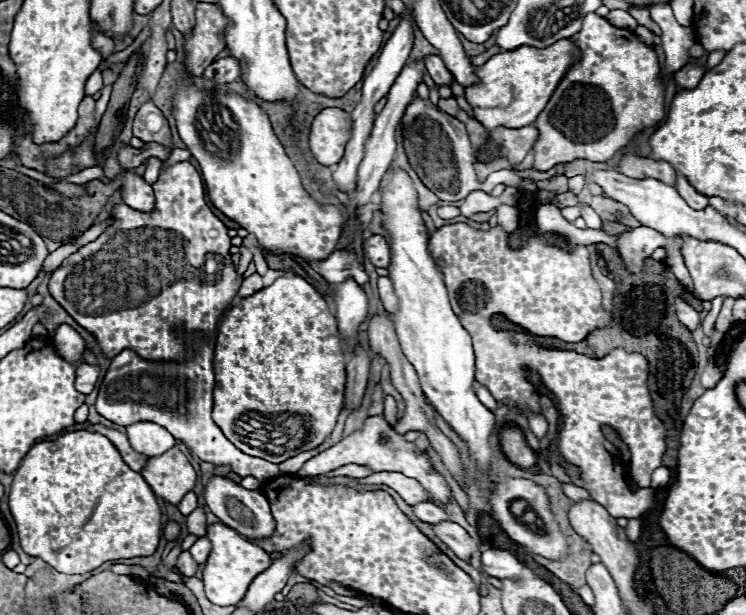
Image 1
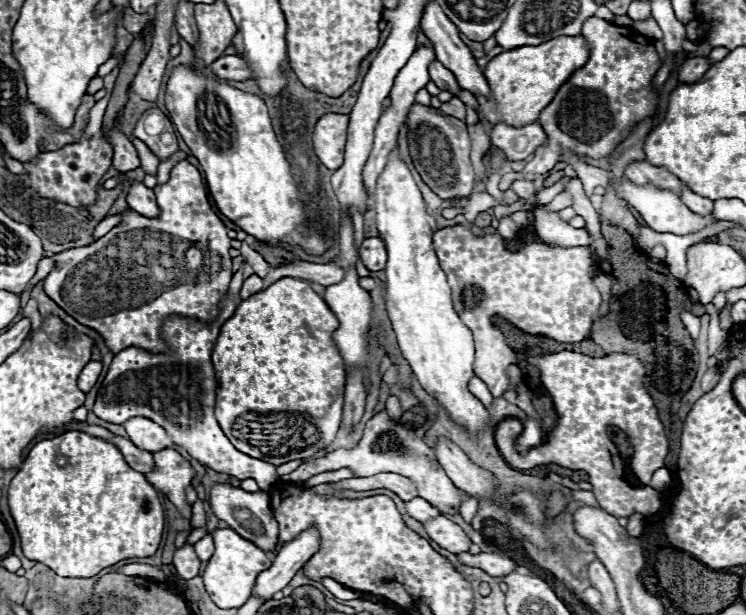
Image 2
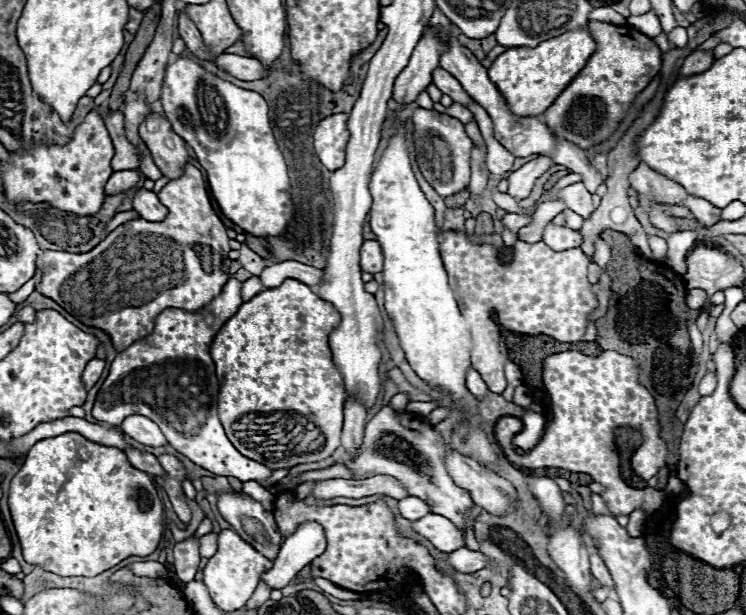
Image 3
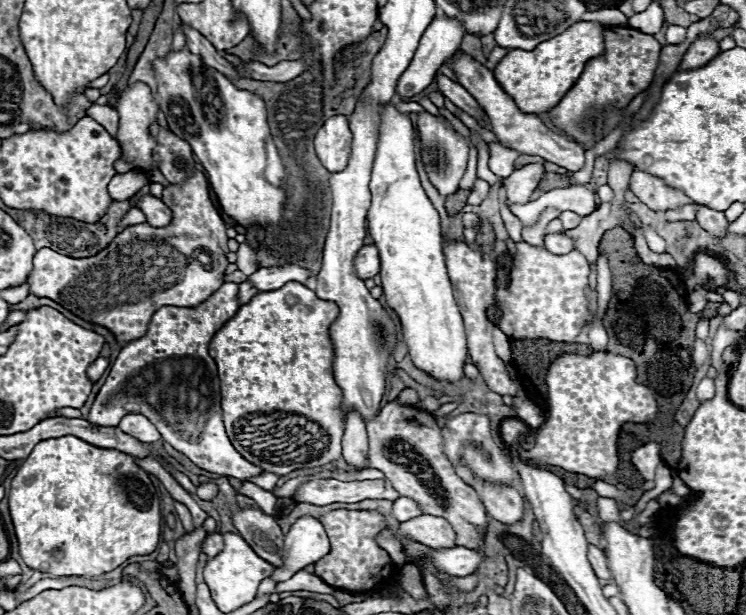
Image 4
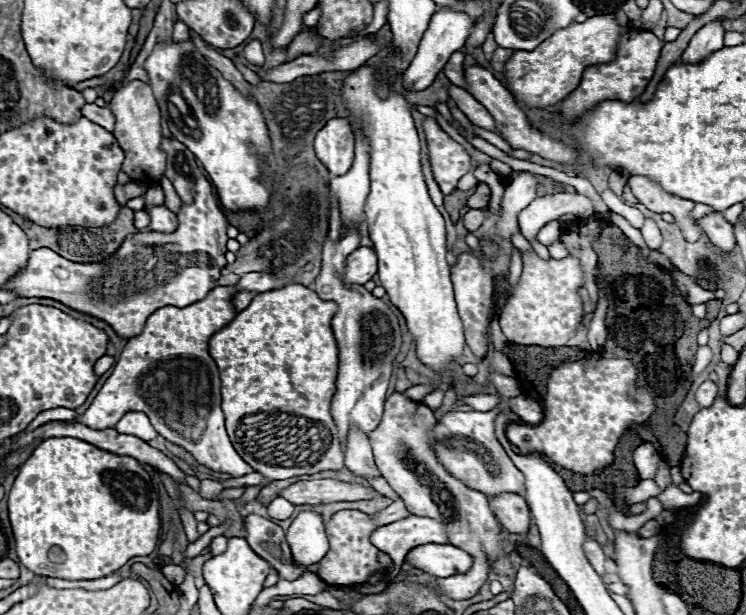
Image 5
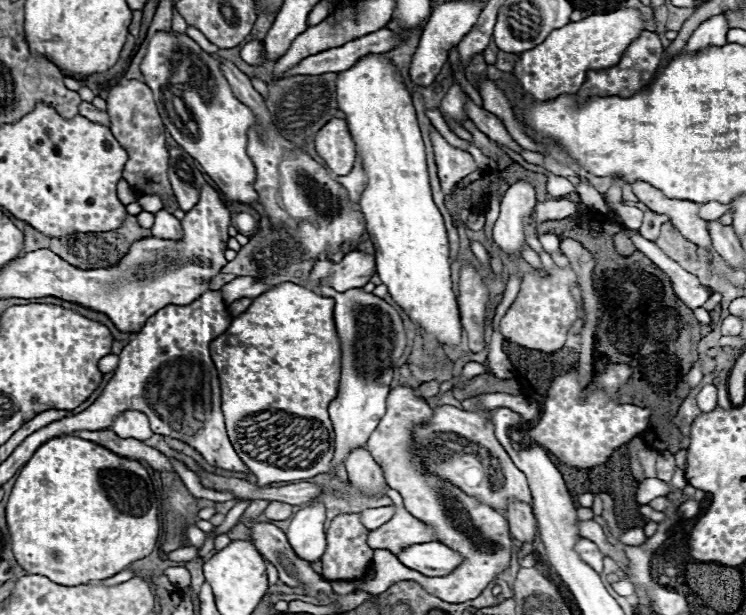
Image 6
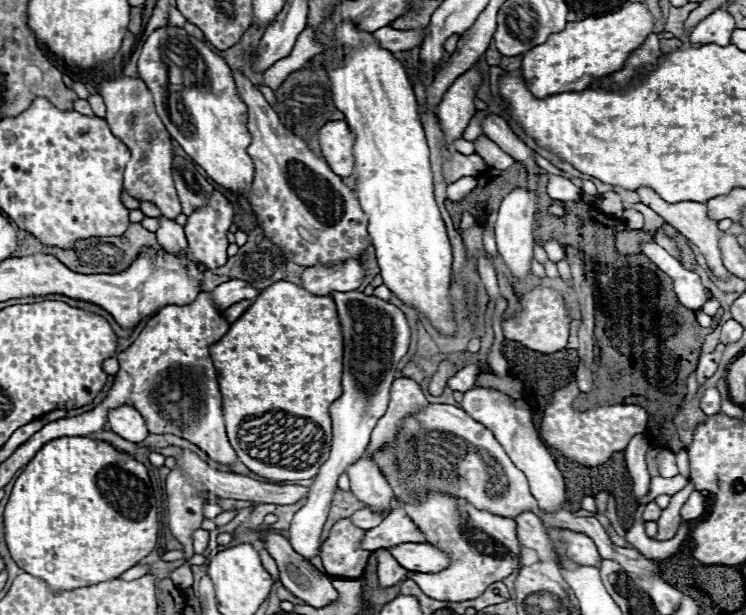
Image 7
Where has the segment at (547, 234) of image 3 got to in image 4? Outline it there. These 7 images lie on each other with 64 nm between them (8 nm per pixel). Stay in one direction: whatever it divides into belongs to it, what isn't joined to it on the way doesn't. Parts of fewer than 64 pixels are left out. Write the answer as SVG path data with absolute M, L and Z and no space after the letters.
M564 232L562 234L550 234L550 236L546 236L544 244L546 244L546 248L552 254L568 254L568 250L574 248L574 240L570 240Z

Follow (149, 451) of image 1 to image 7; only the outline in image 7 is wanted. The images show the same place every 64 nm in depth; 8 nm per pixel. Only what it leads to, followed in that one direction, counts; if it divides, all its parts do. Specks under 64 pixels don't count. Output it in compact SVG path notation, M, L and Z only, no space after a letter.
M122 404L108 412L108 422L112 432L120 434L120 438L128 438L128 442L142 442L148 436L144 418L132 404Z

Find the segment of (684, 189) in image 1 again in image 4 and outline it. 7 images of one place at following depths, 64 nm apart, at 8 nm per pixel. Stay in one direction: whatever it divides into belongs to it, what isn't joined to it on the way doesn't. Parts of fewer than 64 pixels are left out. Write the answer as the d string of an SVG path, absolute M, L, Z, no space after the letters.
M700 206L698 214L696 214L696 220L698 224L714 238L722 240L728 236L728 220L724 216L724 212L718 212L718 210L712 210L708 206Z

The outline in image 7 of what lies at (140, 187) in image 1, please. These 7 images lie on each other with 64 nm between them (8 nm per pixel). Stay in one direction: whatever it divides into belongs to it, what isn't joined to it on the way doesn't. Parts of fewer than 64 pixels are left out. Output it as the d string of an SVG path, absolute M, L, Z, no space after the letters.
M160 216L160 228L156 232L158 244L176 256L188 256L188 242L184 236L182 226L178 226L174 220Z

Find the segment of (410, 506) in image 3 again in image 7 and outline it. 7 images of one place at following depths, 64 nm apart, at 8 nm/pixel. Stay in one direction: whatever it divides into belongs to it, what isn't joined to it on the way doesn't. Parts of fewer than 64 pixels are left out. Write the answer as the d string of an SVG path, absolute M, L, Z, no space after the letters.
M362 508L362 510L356 510L352 516L350 516L350 520L352 520L352 524L356 524L356 526L360 526L362 530L370 530L372 526L378 526L382 520L386 518L386 514L376 514L376 512L372 512L372 510L368 510L368 508Z

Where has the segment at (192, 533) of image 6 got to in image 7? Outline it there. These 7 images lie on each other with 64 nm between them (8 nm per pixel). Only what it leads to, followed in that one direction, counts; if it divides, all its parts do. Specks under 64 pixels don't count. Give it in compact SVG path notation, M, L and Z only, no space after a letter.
M196 530L192 538L194 538L194 552L204 554L204 550L208 546L208 532L206 530Z

